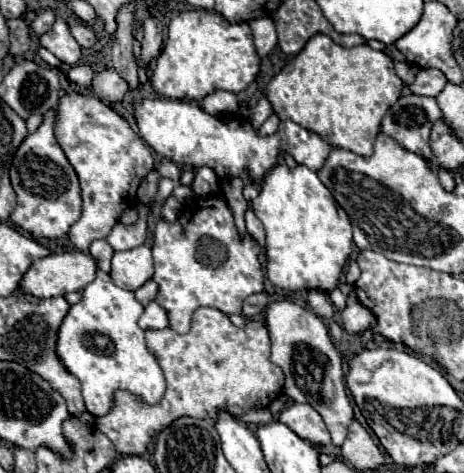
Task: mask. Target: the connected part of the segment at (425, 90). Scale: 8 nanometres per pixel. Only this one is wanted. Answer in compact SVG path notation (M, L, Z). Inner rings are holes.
M420 68L410 90L420 96L438 96L446 84L448 80L442 76L442 72L438 72L438 68Z

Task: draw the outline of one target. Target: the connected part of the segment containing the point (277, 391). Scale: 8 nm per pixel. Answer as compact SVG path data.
M198 308L192 316L192 328L188 334L180 336L172 328L148 330L146 346L158 358L158 364L164 373L166 384L168 384L162 400L158 404L146 404L144 400L138 400L138 396L118 390L118 392L114 392L112 410L108 414L96 418L96 428L110 438L116 452L122 456L144 454L148 450L150 442L154 440L154 436L162 428L168 428L180 416L212 420L212 418L216 418L218 408L226 408L234 416L242 416L252 408L270 406L272 400L276 400L282 394L284 376L282 376L282 370L270 362L270 338L268 338L266 326L260 322L248 322L246 328L236 328L224 312L220 312L216 308Z

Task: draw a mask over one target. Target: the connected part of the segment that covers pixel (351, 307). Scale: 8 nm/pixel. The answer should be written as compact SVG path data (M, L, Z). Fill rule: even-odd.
M348 304L340 312L340 318L342 318L342 324L344 324L346 332L350 332L350 334L358 334L358 332L366 330L372 322L370 316L368 316L368 310L362 304Z

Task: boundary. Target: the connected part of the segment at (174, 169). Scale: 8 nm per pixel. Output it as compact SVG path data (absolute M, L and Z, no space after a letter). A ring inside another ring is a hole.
M162 160L162 162L160 162L160 176L178 182L180 176L182 176L182 170L180 170L174 162L170 162L170 160Z

